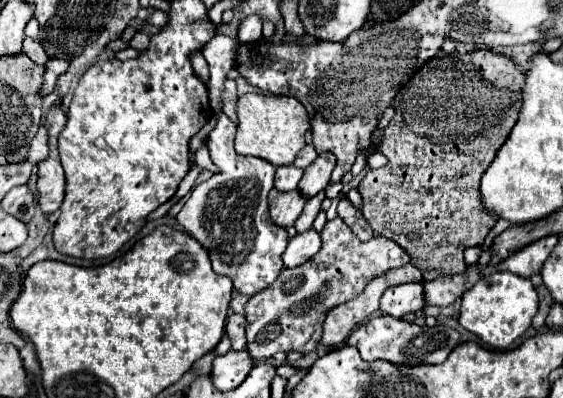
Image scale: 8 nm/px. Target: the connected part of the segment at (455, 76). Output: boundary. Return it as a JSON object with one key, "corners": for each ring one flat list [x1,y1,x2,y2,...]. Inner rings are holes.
{"corners":[[478,49,468,55,428,59,398,91,398,97,394,97,392,107,396,115,384,129,380,143,380,151,388,157,388,165,370,169,360,181,358,191,362,195,362,213,366,221,370,221,374,233,396,241,410,255,410,263,422,271,424,281,464,273,464,249,482,245,494,227,494,221,482,213,480,177,520,117,524,83,524,73,510,57,490,49],[418,123,426,125,426,129,412,129,412,125]]}

